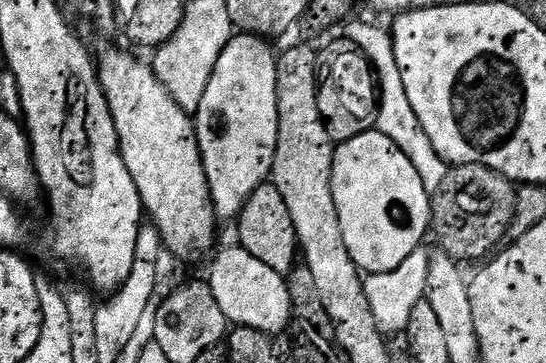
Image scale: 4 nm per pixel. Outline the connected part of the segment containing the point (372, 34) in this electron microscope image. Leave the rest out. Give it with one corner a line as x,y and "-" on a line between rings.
351,20
346,23
346,41
357,44
361,48
363,55
371,62
373,73
377,79
377,129
405,156
409,156
409,164
417,168
417,176
421,176
421,184
425,184
427,193
434,196
437,188
441,188
442,182
447,175
449,164
429,144
429,136
425,136
425,128
421,128
421,120
417,120
417,112
413,112
413,104
409,104
409,96
405,96
405,84
403,83
403,73
397,68
397,56
393,56
393,44
390,33
379,26
370,26
367,22
355,22

